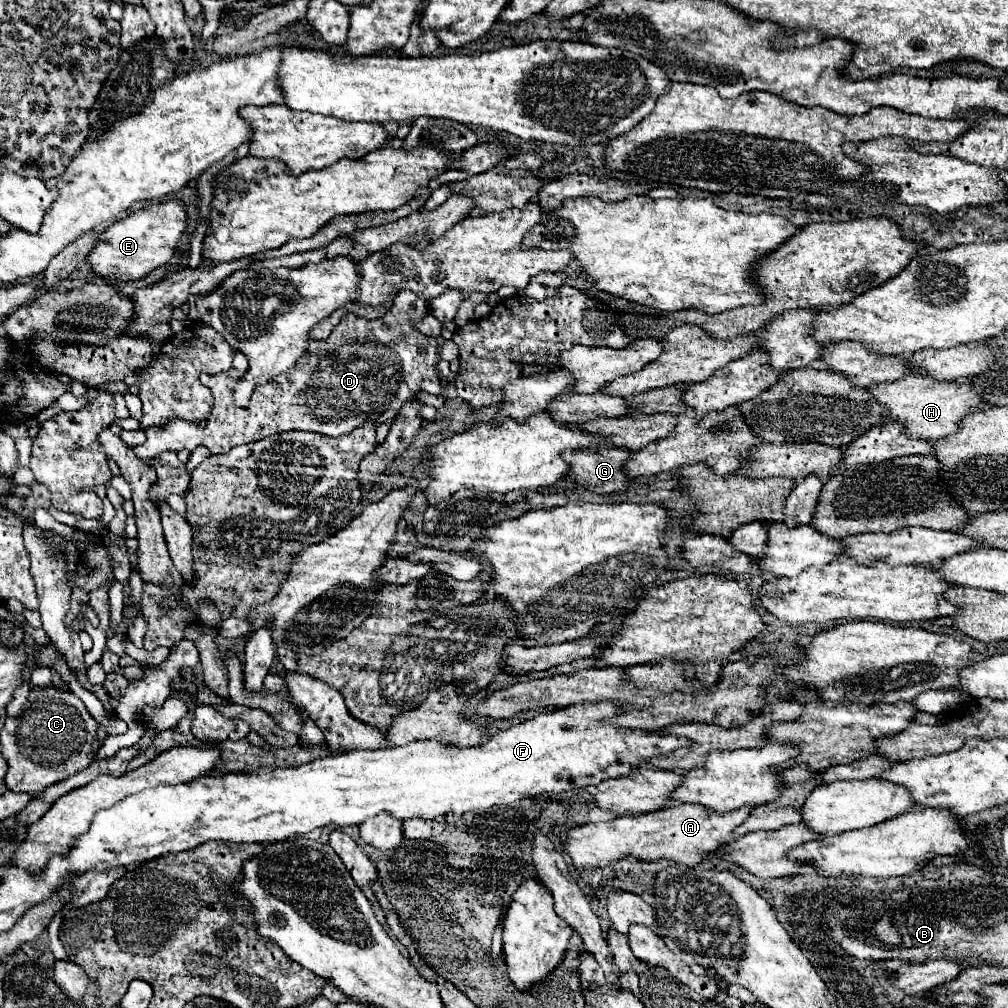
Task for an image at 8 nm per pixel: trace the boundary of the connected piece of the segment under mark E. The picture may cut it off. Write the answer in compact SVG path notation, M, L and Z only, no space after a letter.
M180 199L150 205L148 209L140 209L128 215L126 219L116 221L112 227L108 227L100 235L98 245L88 255L88 263L92 263L94 273L112 281L126 283L142 279L156 267L164 267L174 257L176 247L186 229L188 229L188 215L186 215L186 205Z

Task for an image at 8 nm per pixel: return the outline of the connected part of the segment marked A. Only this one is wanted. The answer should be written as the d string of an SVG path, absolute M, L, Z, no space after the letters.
M682 803L676 807L668 805L660 811L652 811L644 815L626 815L608 823L578 825L568 831L564 849L566 853L570 853L578 869L596 867L596 865L602 867L624 855L634 855L642 861L672 859L688 867L694 867L708 857L708 851L718 851L724 843L734 841L732 839L734 829L748 819L748 813L752 813L752 809L756 807L744 805L736 811L716 815L716 811L708 811L706 807L700 807L700 803Z

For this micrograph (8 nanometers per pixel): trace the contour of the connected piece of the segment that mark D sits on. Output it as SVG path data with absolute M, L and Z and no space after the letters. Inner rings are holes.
M400 291L392 309L380 319L364 319L348 313L332 329L326 341L312 341L304 357L280 377L264 385L256 385L250 399L250 407L232 405L232 387L238 383L238 371L228 369L216 375L202 375L216 398L212 415L204 425L188 423L186 419L170 419L166 425L148 427L148 439L142 445L132 447L138 459L154 459L164 451L192 451L198 445L210 449L210 453L228 453L236 445L252 443L274 433L304 429L316 431L328 437L346 435L356 427L362 427L368 419L378 419L384 411L398 411L402 407L400 395L416 395L418 391L442 393L442 383L436 371L440 361L440 347L436 337L420 333L414 323L428 315L426 299L420 299L412 291ZM388 363L396 363L400 373L392 371Z

